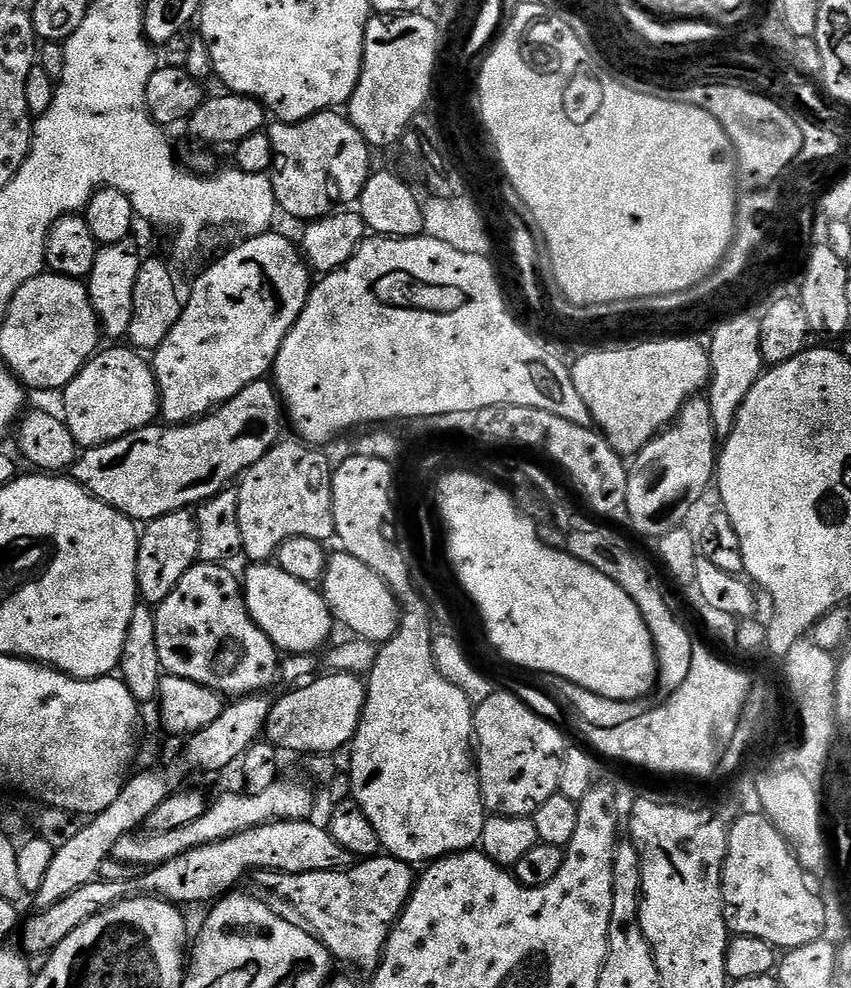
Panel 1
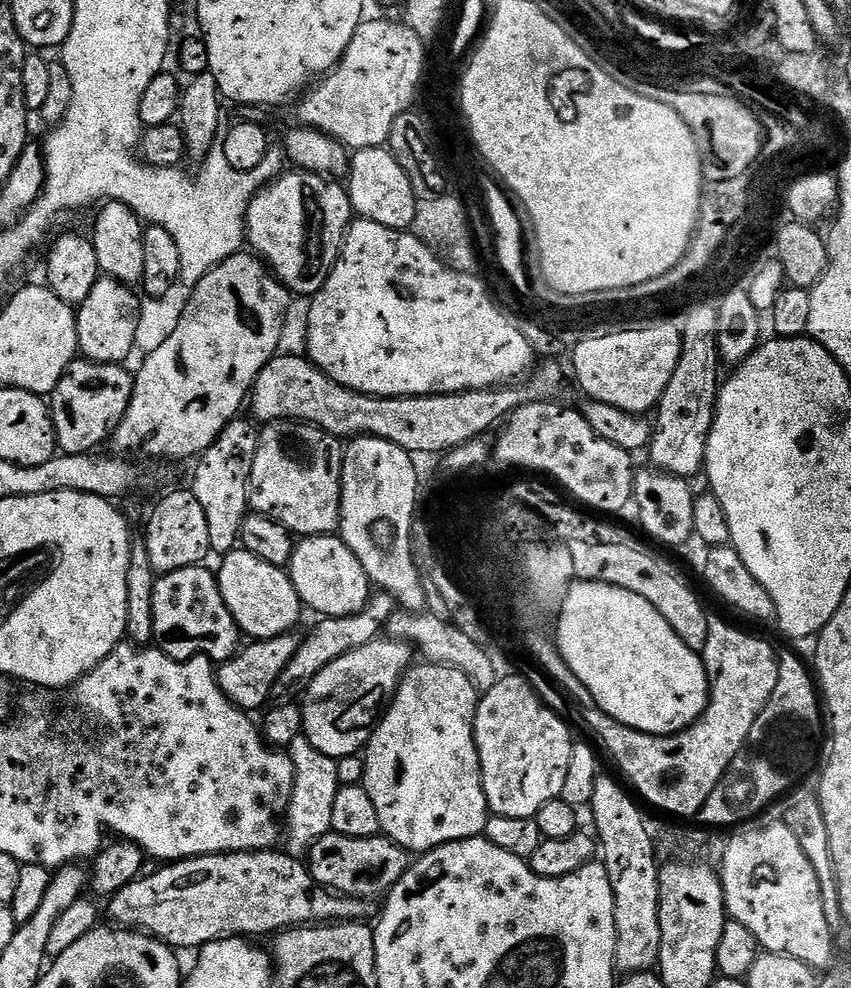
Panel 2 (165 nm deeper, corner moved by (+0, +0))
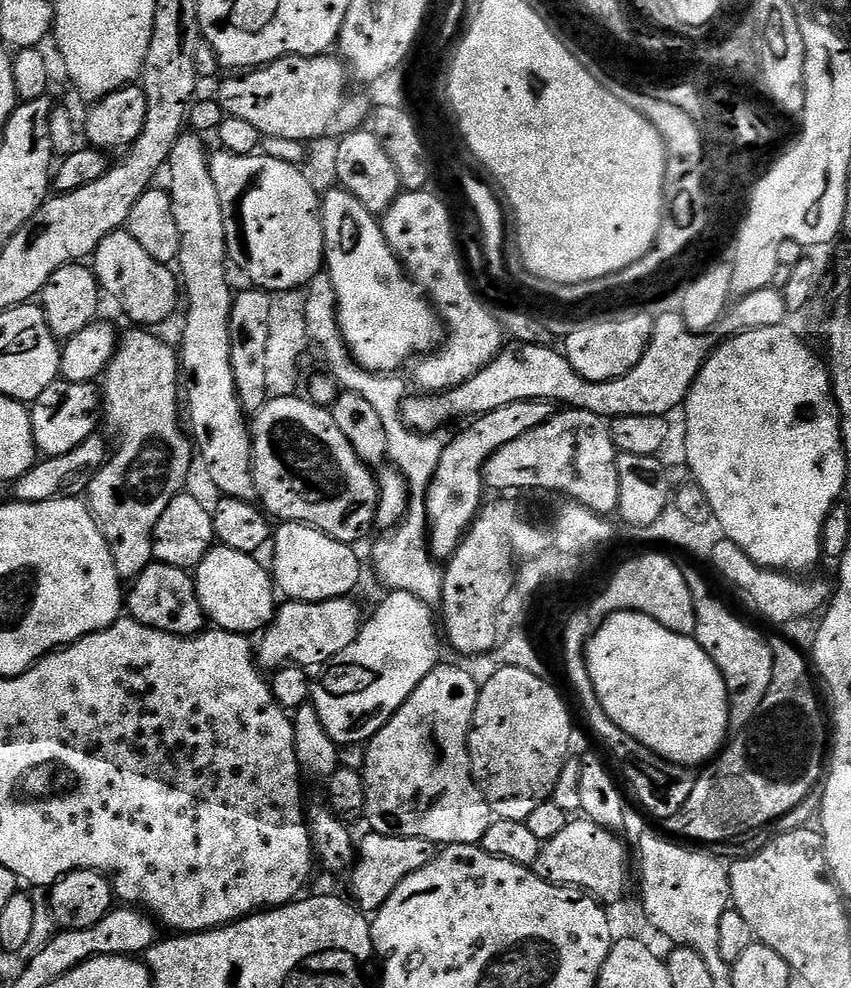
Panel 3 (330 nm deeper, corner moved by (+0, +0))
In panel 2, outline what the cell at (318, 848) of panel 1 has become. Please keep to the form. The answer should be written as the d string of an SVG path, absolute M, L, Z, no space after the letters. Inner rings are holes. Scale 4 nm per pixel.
M330 831L318 838L316 844L309 849L306 867L319 887L329 889L341 896L355 896L358 900L372 902L375 901L375 896L383 897L391 892L393 886L408 873L410 853L383 834L374 838L346 838L342 834Z

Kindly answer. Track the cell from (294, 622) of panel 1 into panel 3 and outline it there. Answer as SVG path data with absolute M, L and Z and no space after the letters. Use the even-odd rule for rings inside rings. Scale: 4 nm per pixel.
M214 546L206 554L206 558L202 558L202 562L194 569L194 579L196 581L196 589L198 590L198 598L204 607L205 617L209 621L212 620L217 629L226 632L239 632L241 634L259 633L272 623L278 607L277 589L274 587L273 577L270 575L269 569L264 568L256 561L257 557L251 552L239 552L238 550L230 550L223 546Z

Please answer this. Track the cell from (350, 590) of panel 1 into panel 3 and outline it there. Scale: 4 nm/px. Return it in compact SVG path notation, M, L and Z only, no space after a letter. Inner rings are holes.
M281 523L275 529L274 543L270 548L270 552L273 552L270 568L274 573L275 587L283 595L285 592L285 597L288 600L301 600L307 604L310 602L326 602L343 596L351 597L352 591L356 588L356 583L360 580L360 556L355 552L356 550L353 545L338 542L324 532L312 528L309 524Z

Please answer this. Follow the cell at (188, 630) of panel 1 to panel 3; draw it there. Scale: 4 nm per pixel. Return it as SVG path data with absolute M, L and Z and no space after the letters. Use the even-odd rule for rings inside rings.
M153 562L146 566L146 570L142 570L142 574L138 574L136 579L131 581L129 588L132 589L127 589L126 592L126 612L131 619L175 636L198 636L205 631L204 607L198 598L196 581L191 571Z

